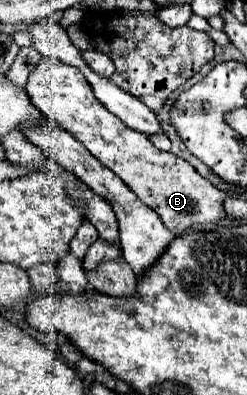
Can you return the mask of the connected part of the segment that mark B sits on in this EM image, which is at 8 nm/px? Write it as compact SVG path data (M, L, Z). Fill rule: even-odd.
M44 58L42 64L32 70L26 92L32 104L56 120L60 126L70 130L84 146L114 174L118 174L138 198L150 206L164 222L168 230L176 236L182 236L192 224L224 224L228 214L224 210L224 200L230 196L226 190L220 190L208 178L200 176L194 166L172 152L158 150L146 134L128 128L120 122L118 116L110 114L106 106L98 102L90 82L82 72L70 64L58 62L58 58Z

